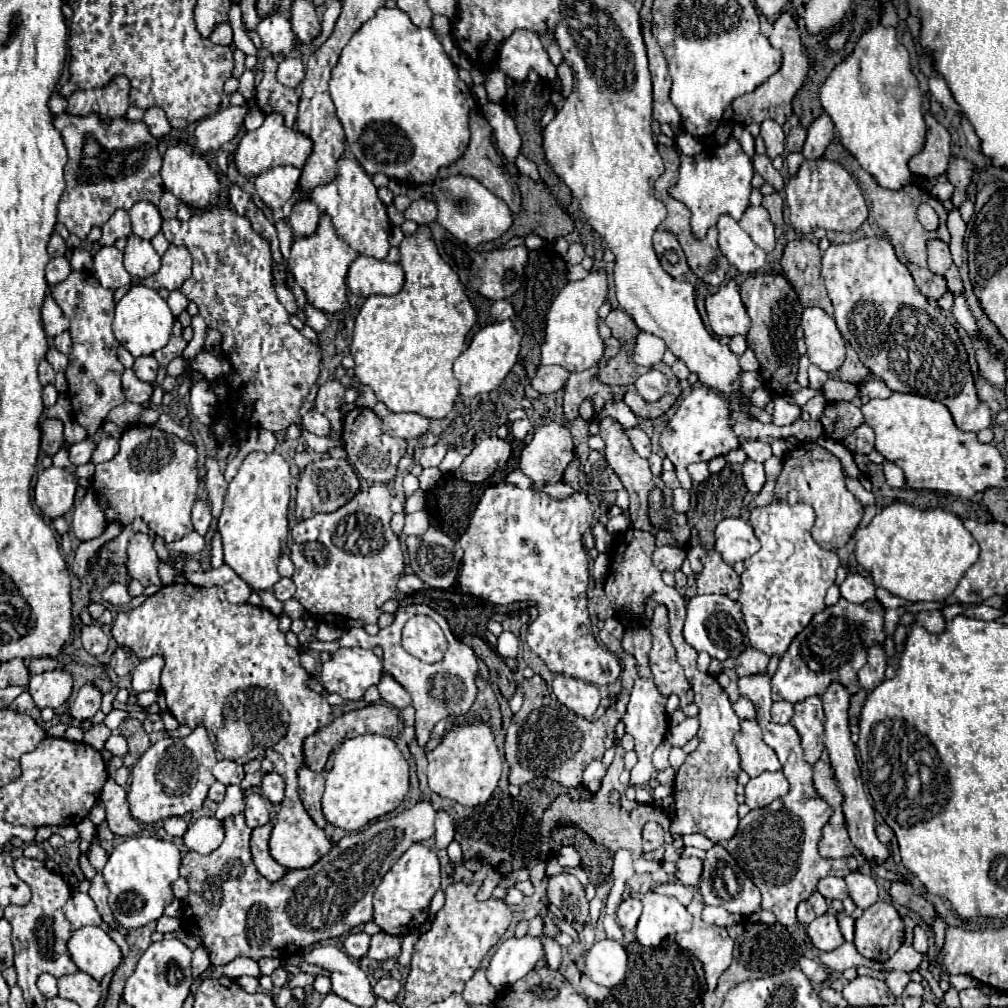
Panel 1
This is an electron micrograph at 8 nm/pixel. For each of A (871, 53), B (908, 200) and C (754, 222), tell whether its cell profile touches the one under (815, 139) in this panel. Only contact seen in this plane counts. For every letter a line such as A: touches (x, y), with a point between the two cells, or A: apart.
A: touches (831, 121)
B: touches (827, 146)
C: apart

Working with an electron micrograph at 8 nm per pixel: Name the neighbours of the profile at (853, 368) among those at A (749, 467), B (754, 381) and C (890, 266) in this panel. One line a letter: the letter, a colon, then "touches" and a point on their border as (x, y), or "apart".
A: apart
B: apart
C: touches (859, 356)

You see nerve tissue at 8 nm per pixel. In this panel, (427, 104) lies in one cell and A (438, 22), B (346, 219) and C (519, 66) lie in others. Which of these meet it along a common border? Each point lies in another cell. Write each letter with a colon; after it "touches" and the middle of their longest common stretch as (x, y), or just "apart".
A: touches (434, 32)
B: touches (360, 164)
C: apart

